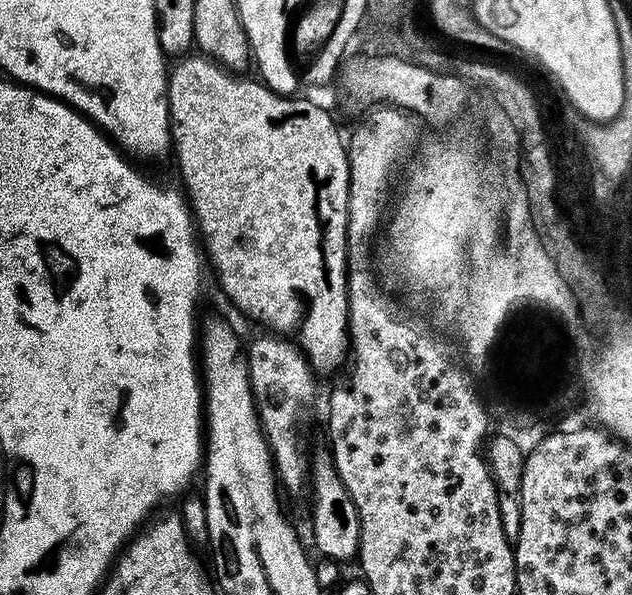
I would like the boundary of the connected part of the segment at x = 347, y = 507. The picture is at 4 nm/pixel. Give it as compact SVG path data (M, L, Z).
M323 450L309 460L309 492L311 488L311 532L315 535L315 548L319 556L338 562L354 561L359 554L361 526L357 506L349 498L349 490L341 482L330 451Z

